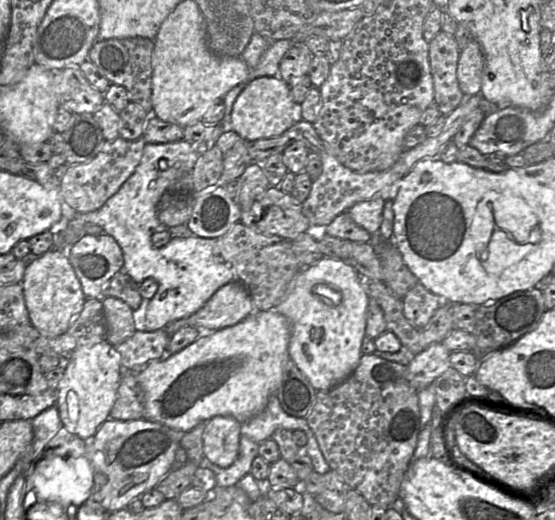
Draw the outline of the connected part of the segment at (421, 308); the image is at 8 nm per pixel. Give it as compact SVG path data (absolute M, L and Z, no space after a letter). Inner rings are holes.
M417 283L402 299L404 316L418 329L426 327L444 300Z

